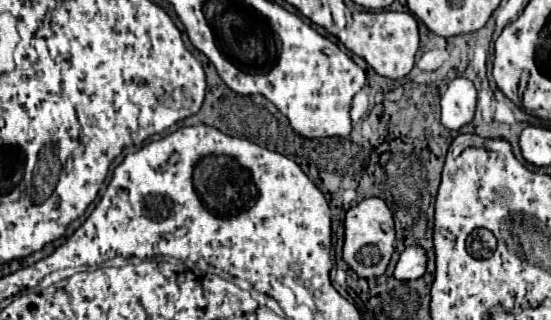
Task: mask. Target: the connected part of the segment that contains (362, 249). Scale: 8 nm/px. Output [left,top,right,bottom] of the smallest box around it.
[343,197,395,279]

